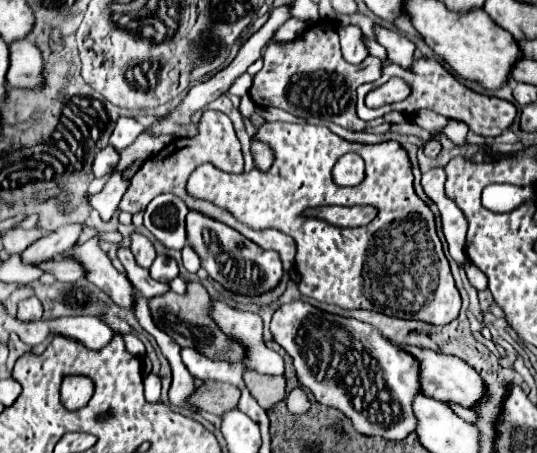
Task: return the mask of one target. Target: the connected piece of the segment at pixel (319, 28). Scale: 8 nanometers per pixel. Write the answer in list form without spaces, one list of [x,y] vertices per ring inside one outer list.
[[[332,20],[316,22],[306,28],[298,38],[288,42],[272,40],[264,52],[264,68],[256,74],[256,84],[250,88],[250,98],[258,106],[276,106],[294,116],[302,118],[320,118],[326,122],[340,124],[350,130],[364,130],[378,124],[402,124],[406,116],[402,112],[392,112],[372,122],[364,122],[354,114],[356,88],[364,82],[380,78],[382,62],[374,56],[368,56],[360,64],[348,64],[340,52],[340,40],[336,24]]]

